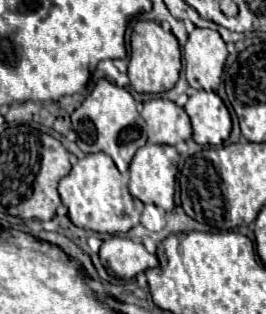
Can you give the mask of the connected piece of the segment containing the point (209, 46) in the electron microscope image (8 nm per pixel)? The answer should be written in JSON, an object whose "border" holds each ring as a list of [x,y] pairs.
{"border":[[[195,27],[183,47],[183,57],[187,81],[193,89],[215,91],[219,87],[227,61],[227,47],[217,31]]]}

